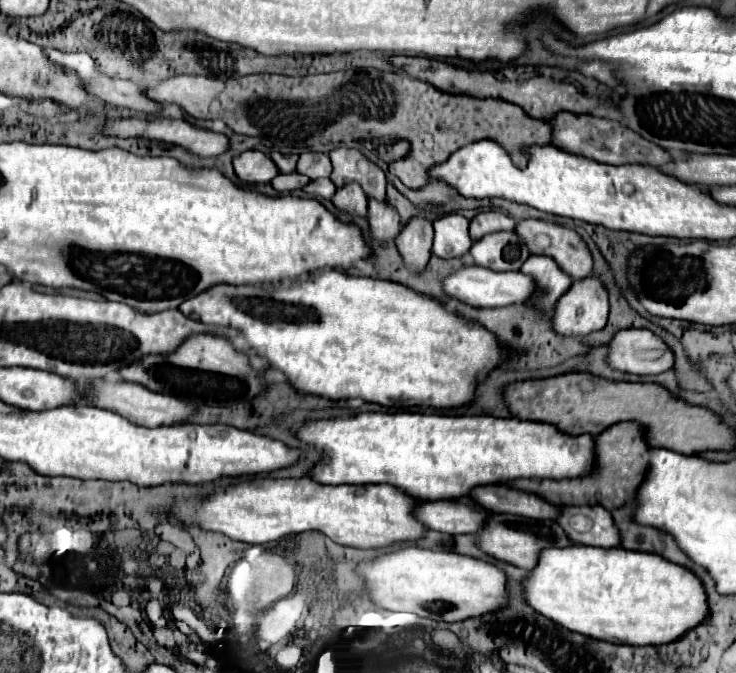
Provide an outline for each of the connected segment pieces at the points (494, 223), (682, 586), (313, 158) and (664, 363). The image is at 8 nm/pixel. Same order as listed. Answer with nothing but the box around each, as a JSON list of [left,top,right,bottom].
[[469,212,515,240],[525,548,709,646],[297,152,331,180],[609,330,675,374]]

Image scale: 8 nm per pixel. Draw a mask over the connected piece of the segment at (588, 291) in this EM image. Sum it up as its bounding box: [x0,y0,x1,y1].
[553,276,609,336]

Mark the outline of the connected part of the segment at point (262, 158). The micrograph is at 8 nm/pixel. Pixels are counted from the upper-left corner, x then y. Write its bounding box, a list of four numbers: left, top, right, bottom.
[233,150,279,182]

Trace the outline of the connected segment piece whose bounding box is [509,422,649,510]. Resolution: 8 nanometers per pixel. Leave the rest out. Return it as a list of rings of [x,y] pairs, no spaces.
[[[637,422],[615,424],[603,434],[599,434],[599,438],[595,438],[595,448],[597,448],[597,468],[591,476],[573,480],[515,480],[509,482],[509,486],[539,494],[547,502],[563,506],[603,506],[607,510],[615,510],[633,502],[639,486],[647,476],[649,444],[643,436],[643,426]]]

